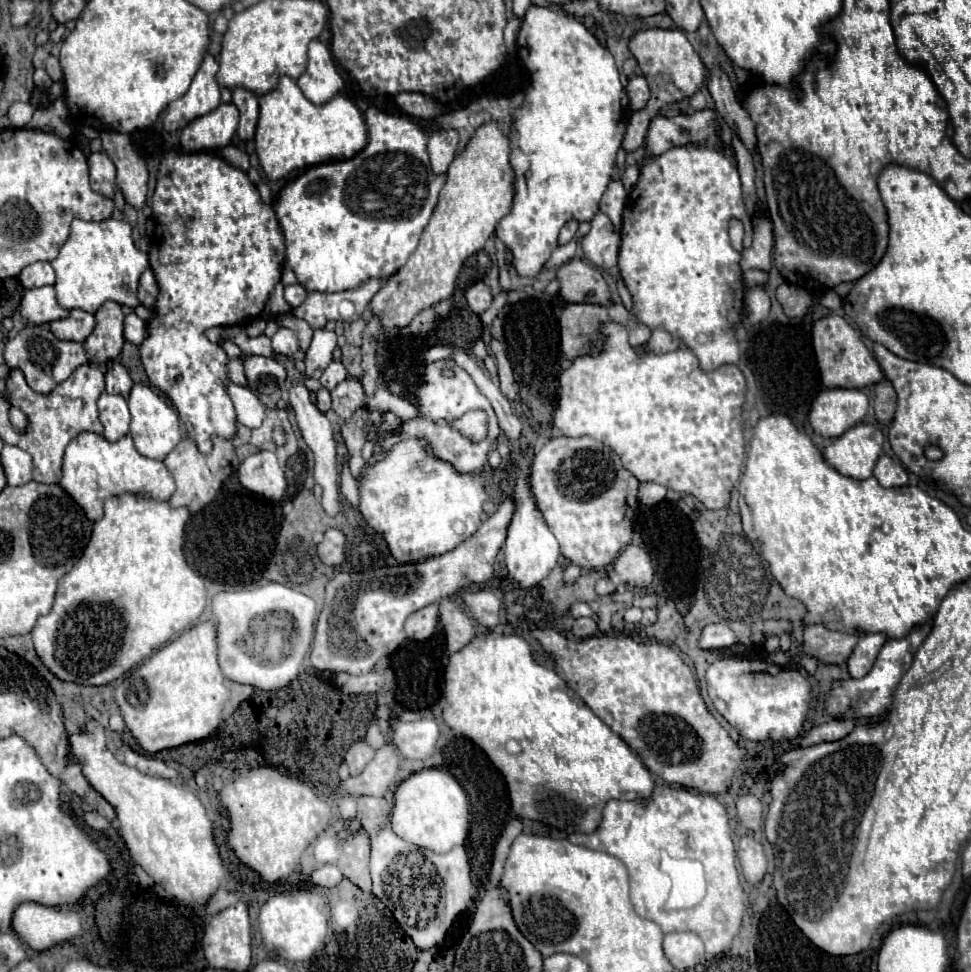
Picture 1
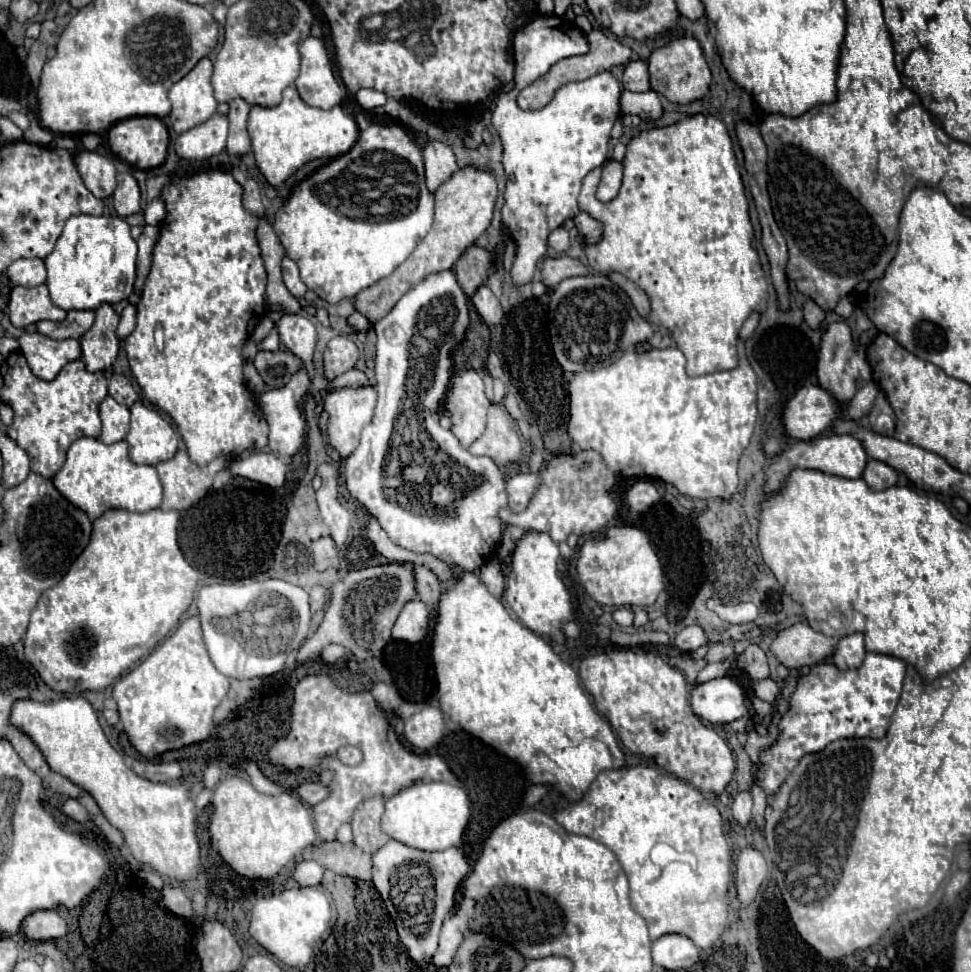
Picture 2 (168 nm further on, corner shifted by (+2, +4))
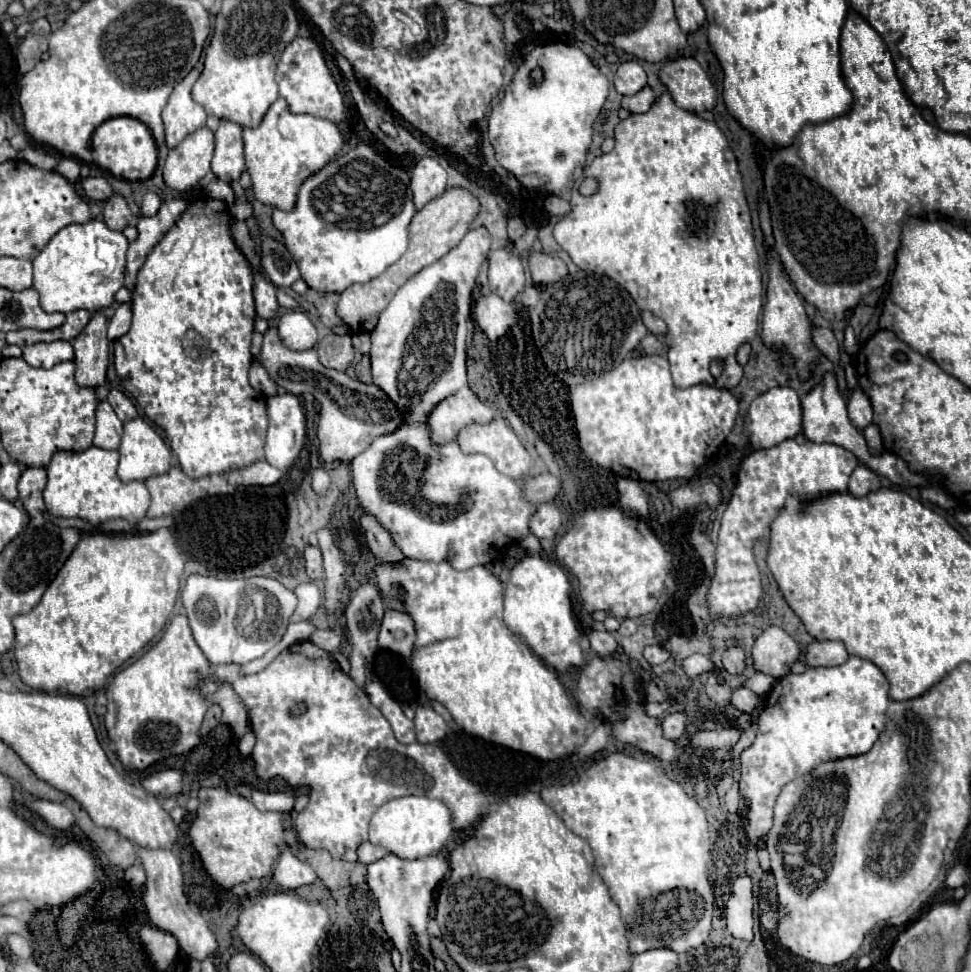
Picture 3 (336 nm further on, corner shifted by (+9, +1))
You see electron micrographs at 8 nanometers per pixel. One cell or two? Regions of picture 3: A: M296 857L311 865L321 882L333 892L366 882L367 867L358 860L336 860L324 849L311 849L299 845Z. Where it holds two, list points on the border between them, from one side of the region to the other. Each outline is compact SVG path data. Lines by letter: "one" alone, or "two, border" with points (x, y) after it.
A: one

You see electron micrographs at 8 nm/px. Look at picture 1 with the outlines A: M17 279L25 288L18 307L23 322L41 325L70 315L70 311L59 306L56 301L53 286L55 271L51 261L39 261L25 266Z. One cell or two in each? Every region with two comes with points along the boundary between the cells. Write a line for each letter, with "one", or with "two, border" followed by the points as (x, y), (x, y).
A: two, border (52, 285), (47, 284), (25, 289)

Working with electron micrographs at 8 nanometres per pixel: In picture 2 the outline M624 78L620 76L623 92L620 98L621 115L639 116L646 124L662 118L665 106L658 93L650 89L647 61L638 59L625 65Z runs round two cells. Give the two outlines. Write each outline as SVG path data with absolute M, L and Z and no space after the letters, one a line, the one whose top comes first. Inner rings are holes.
M641 59L631 61L621 71L623 70L624 78L620 76L623 89L634 93L648 92L650 90L647 61Z
M623 89L620 98L621 115L639 116L646 124L652 124L662 118L662 113L665 106L660 106L663 103L658 93L648 90L648 92L634 93L630 90Z

